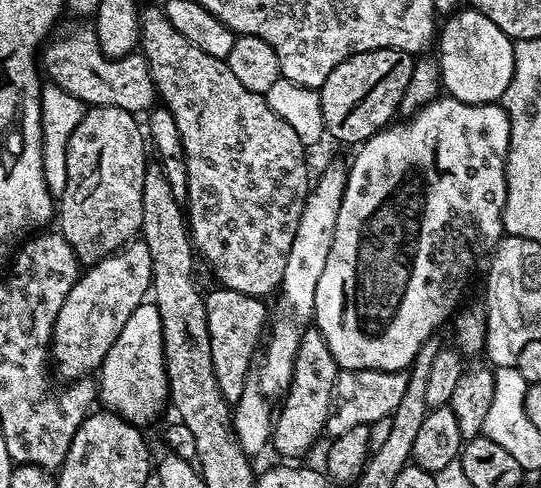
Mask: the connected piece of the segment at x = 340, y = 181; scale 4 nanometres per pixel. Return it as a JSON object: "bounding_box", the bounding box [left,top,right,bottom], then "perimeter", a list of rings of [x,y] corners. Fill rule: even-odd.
{"bounding_box":[257,166,346,398],"perimeter":[[[329,166],[308,191],[300,225],[297,226],[296,237],[290,247],[288,261],[285,262],[285,274],[282,275],[279,287],[279,312],[282,318],[272,321],[263,348],[265,356],[263,358],[262,355],[261,363],[257,368],[259,390],[268,398],[282,397],[292,382],[293,360],[296,358],[297,345],[301,334],[314,317],[316,288],[321,280],[322,271],[325,270],[326,259],[329,258],[329,250],[333,246],[333,238],[336,237],[337,214],[340,213],[346,185],[346,169]]]}

